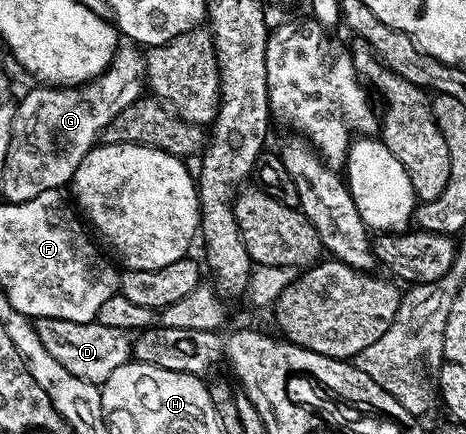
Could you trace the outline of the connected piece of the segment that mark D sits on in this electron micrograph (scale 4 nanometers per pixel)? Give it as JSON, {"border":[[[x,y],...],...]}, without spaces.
{"border":[[[38,319],[35,320],[34,326],[50,357],[54,357],[58,365],[70,369],[74,377],[82,377],[82,381],[103,385],[110,373],[114,373],[114,369],[126,365],[132,359],[133,336],[122,329],[110,329],[110,325],[95,321],[79,323],[61,319]]]}

